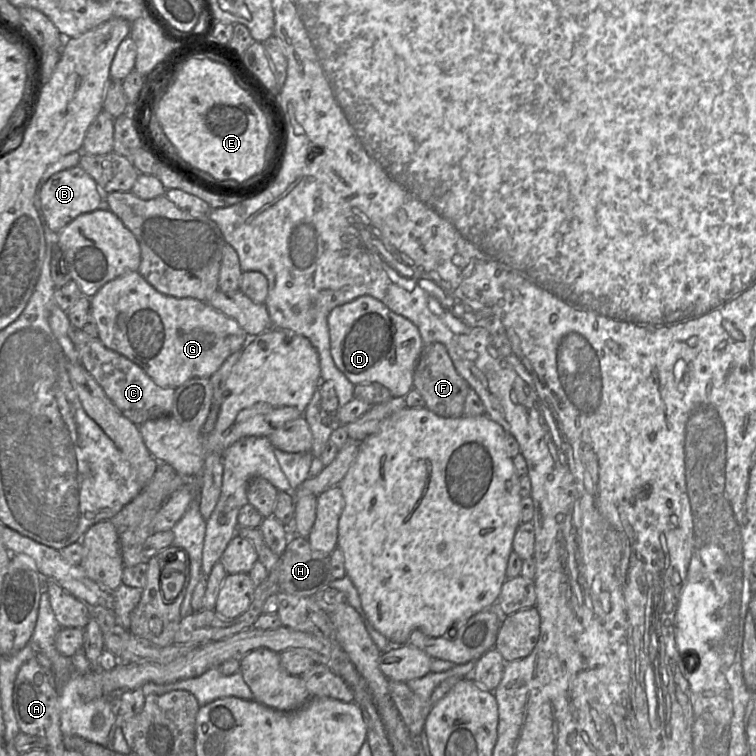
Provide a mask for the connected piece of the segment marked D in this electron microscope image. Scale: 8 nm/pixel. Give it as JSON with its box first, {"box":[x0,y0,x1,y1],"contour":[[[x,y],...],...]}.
{"box":[327,295,424,397],"contour":[[[369,295],[358,297],[349,303],[335,307],[330,312],[327,322],[330,335],[331,356],[337,368],[347,377],[347,379],[351,383],[353,383],[354,385],[358,385],[361,383],[362,384],[379,383],[386,387],[391,392],[393,397],[405,397],[411,391],[411,389],[413,389],[414,371],[420,358],[422,349],[424,347],[424,343],[421,338],[419,329],[414,323],[412,323],[407,318],[394,313],[384,303]]]}

